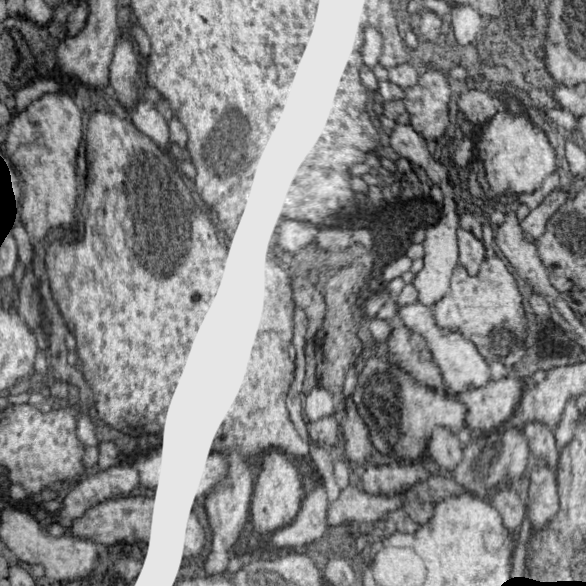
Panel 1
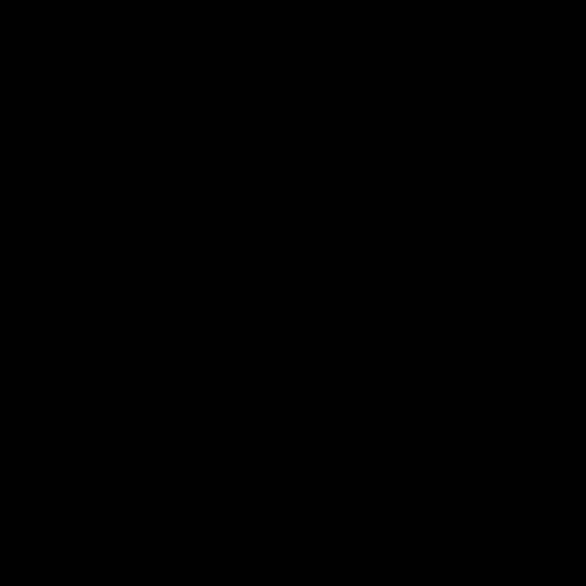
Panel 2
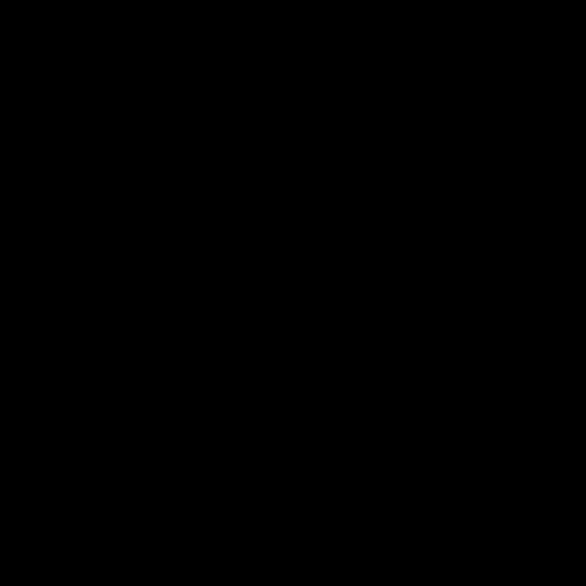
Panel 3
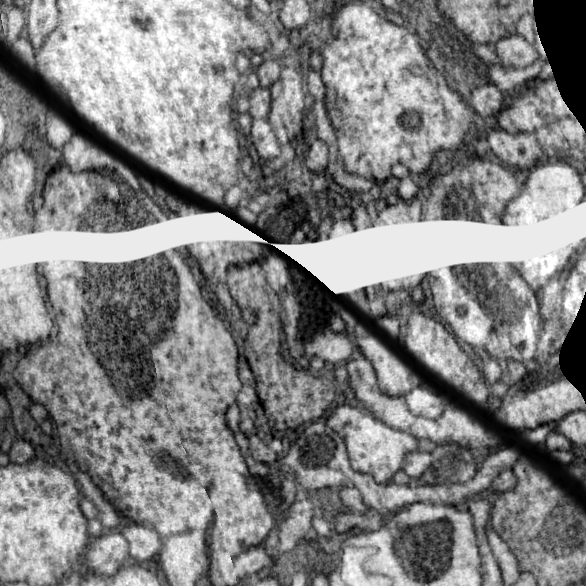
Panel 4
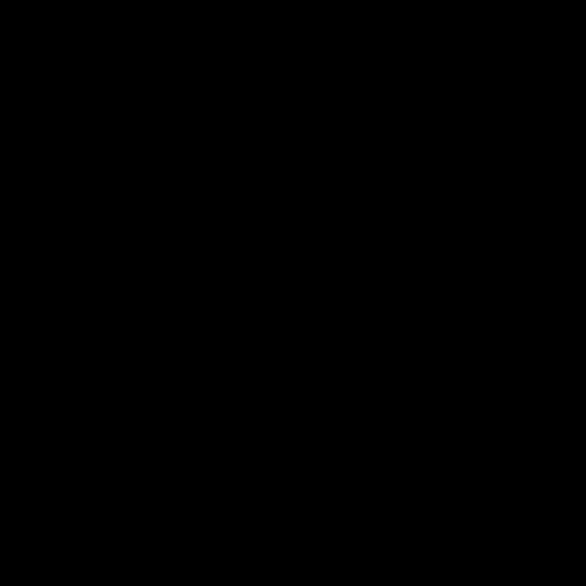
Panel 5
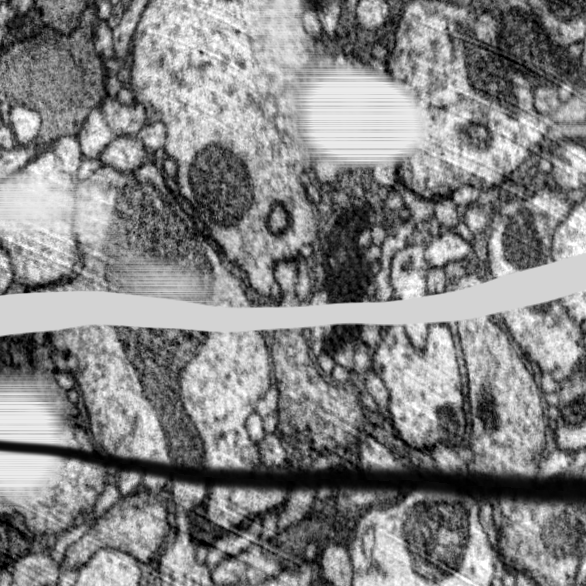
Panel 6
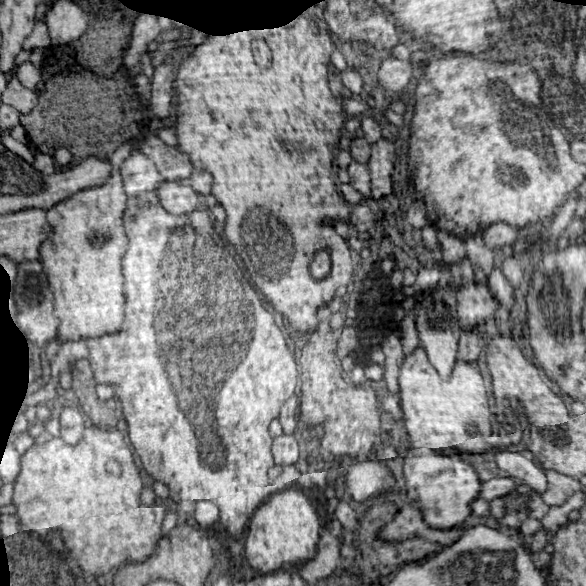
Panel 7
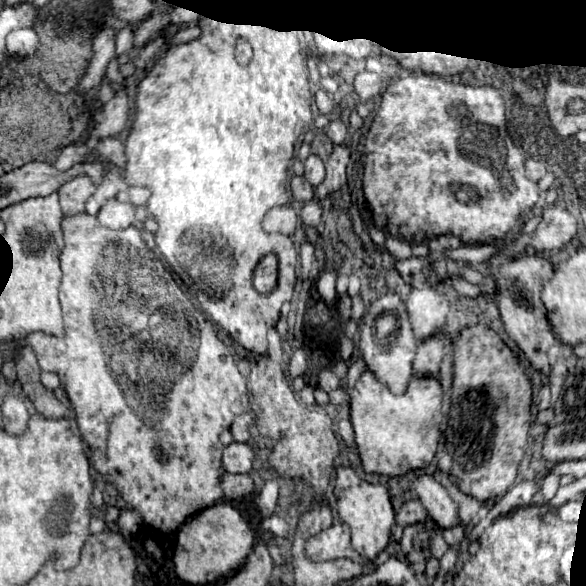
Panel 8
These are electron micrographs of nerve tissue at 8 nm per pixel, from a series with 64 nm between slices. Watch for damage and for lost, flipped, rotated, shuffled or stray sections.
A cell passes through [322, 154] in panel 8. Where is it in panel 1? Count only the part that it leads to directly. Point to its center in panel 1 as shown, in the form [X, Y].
[395, 111]

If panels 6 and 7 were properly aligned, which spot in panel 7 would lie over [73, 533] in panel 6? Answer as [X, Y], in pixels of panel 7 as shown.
[127, 565]

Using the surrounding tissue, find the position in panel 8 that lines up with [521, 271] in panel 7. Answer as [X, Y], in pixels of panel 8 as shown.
[478, 270]

